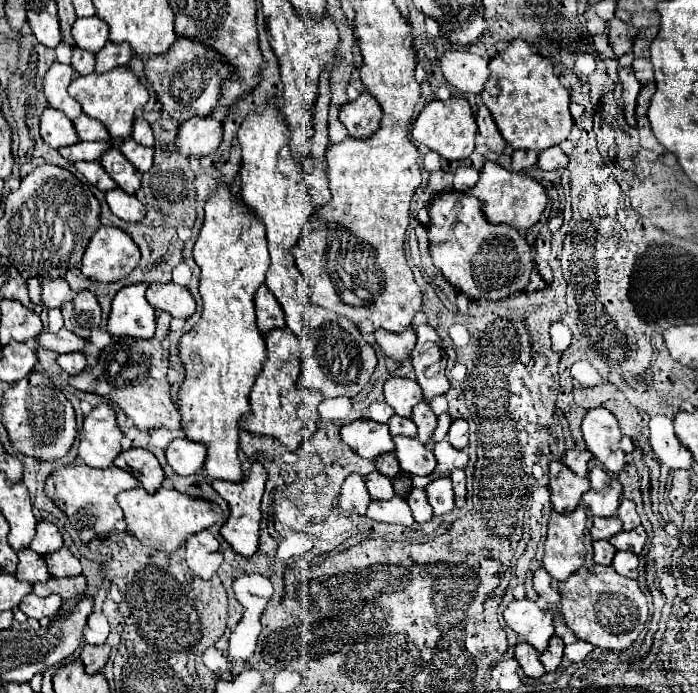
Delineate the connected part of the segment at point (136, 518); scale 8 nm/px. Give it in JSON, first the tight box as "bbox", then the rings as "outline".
{"bbox":[118,487,220,553],"outline":[[[142,487],[124,491],[118,495],[118,505],[124,511],[124,521],[128,523],[128,529],[140,539],[140,543],[166,553],[174,553],[178,547],[184,545],[190,535],[212,527],[220,519],[212,503],[164,487],[158,489],[154,495],[148,495]]]}

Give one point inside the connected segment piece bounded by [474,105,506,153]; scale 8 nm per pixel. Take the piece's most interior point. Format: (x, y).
(487, 128)

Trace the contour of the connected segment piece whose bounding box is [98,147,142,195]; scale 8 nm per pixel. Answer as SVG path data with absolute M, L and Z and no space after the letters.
M110 147L108 151L102 153L102 157L98 159L98 163L104 167L104 171L116 181L116 185L134 195L140 187L140 179L142 179L142 173L136 171L136 167L132 167L132 163L128 163L128 159L124 159L124 155L116 149L116 147Z

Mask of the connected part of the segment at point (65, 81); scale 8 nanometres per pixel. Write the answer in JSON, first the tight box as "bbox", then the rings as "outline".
{"bbox":[44,61,82,121],"outline":[[[58,61],[52,63],[52,67],[44,77],[44,95],[52,107],[60,109],[62,113],[66,113],[68,119],[74,121],[82,111],[80,103],[76,103],[66,91],[72,79],[74,79],[74,69],[70,65],[62,65]]]}

